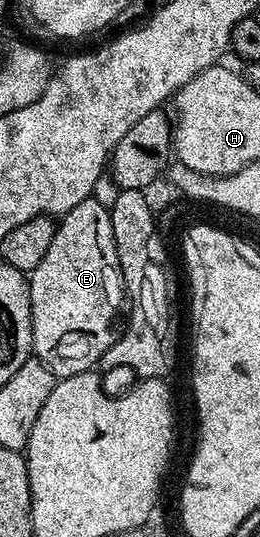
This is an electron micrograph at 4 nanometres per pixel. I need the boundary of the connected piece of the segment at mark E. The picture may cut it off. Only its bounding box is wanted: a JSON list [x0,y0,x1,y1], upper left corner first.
[29,196,125,379]

